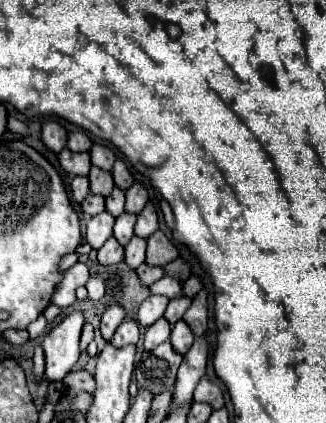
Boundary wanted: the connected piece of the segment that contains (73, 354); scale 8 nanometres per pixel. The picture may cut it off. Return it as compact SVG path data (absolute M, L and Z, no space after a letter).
M80 310L70 312L70 316L62 318L42 340L42 348L46 352L46 378L62 380L72 366L78 362L80 348L80 332L84 326L84 314Z

